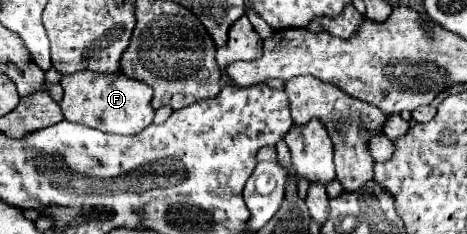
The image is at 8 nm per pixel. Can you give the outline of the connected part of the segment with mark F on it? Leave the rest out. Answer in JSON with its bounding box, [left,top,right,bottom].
[60,72,152,134]

